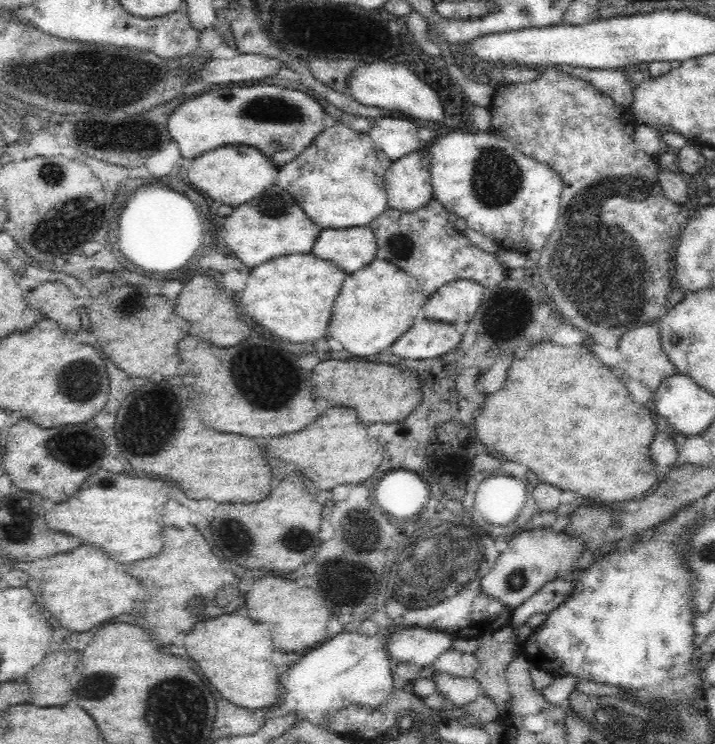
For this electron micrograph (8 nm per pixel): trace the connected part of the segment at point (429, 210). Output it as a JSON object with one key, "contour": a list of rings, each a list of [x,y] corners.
{"contour":[[[432,198],[424,207],[412,212],[387,206],[378,218],[367,224],[377,240],[375,258],[390,261],[412,275],[422,292],[426,292],[426,298],[453,280],[470,279],[482,286],[494,286],[508,274],[496,255],[474,246],[461,230],[455,229],[448,214],[444,205]]]}

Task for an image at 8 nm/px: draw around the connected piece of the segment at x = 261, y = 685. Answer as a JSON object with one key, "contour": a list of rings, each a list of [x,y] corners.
{"contour":[[[224,614],[206,622],[198,622],[186,634],[186,650],[198,662],[204,676],[232,704],[256,710],[266,708],[278,700],[280,680],[276,666],[270,660],[274,648],[266,624],[236,614]]]}

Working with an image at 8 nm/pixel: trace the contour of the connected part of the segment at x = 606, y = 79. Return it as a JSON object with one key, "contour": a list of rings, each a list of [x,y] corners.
{"contour":[[[570,64],[566,68],[558,65],[556,67],[562,72],[574,74],[574,77],[590,82],[596,90],[612,98],[618,106],[630,107],[634,103],[634,95],[632,95],[634,85],[630,82],[629,76],[624,76],[618,70],[588,70]]]}

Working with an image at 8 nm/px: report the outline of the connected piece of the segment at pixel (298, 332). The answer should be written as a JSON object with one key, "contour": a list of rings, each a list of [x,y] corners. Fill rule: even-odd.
{"contour":[[[314,254],[284,255],[268,260],[252,270],[242,290],[242,310],[274,336],[290,342],[308,342],[324,336],[334,300],[346,274],[330,260]]]}

